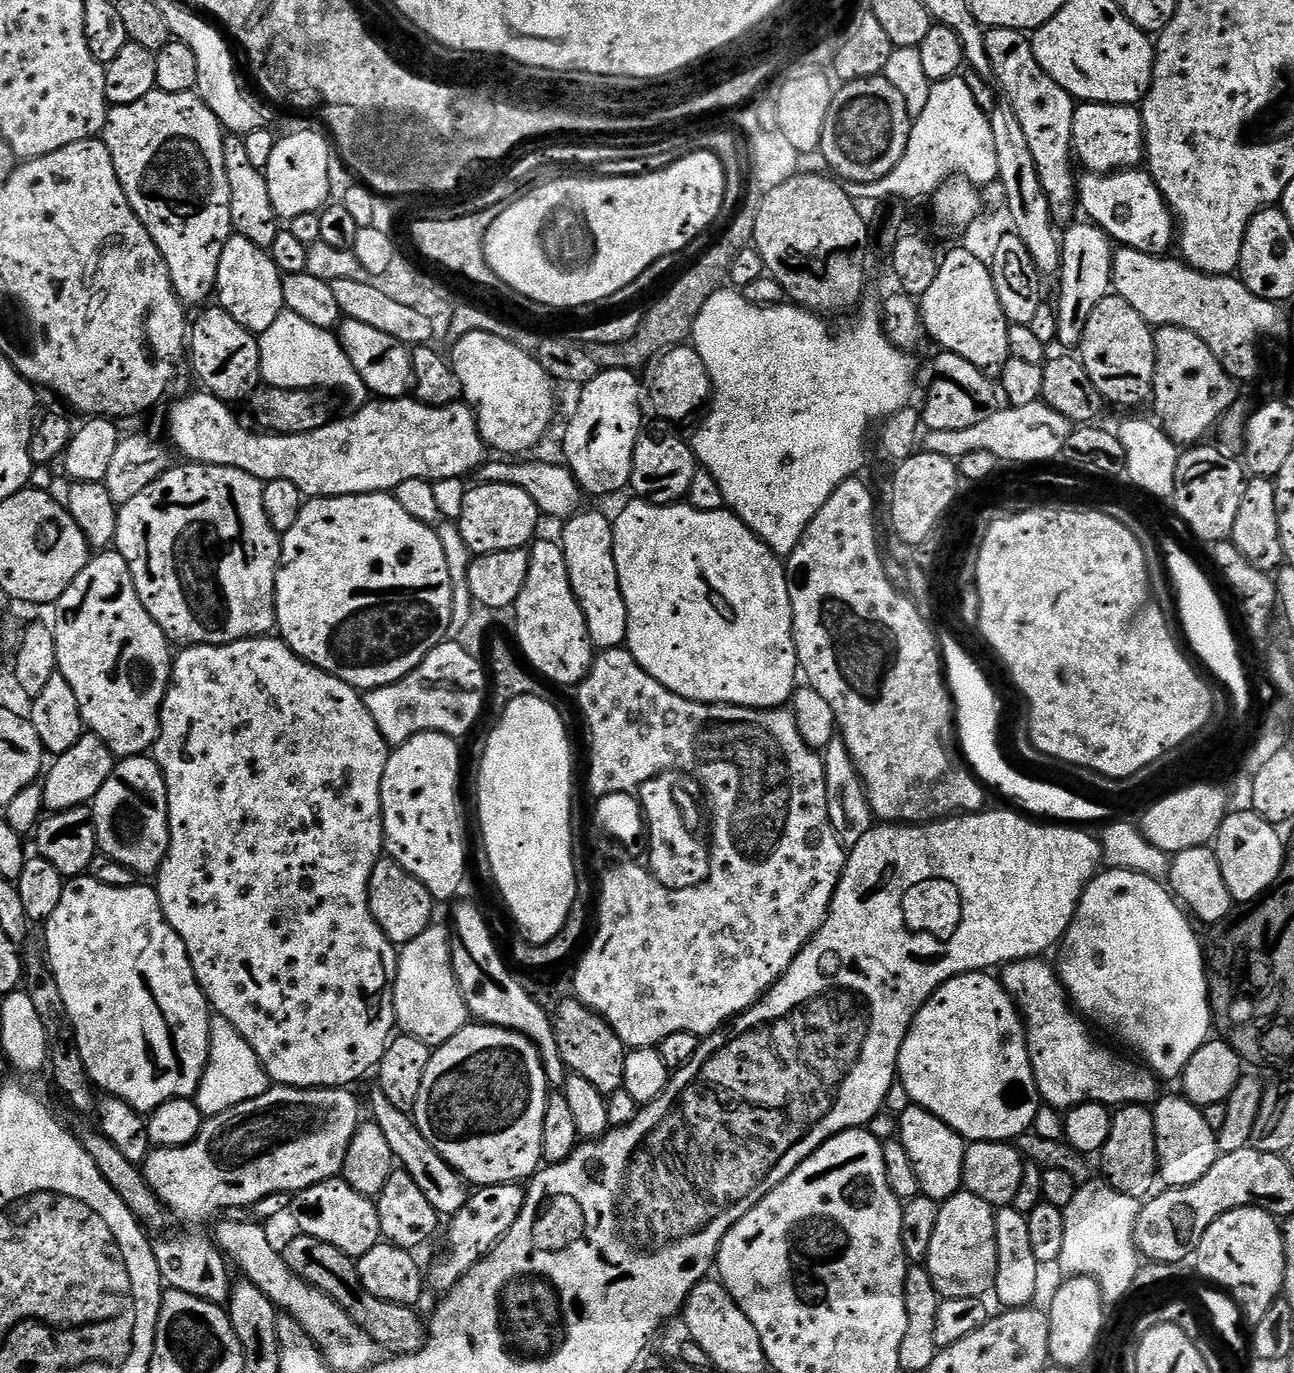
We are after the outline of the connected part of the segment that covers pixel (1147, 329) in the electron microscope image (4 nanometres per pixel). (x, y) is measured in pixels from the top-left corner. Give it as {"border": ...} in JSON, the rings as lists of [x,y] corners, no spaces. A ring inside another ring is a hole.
{"border":[[[1109,294],[1094,308],[1078,349],[1091,382],[1107,403],[1136,406],[1148,402],[1156,373],[1156,339],[1151,325],[1125,299]]]}

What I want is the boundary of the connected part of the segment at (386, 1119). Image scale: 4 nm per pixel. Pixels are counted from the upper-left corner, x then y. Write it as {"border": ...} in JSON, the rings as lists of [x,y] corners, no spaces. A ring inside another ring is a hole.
{"border":[[[379,1090],[373,1091],[372,1096],[372,1116],[371,1119],[386,1134],[386,1142],[390,1142],[390,1150],[393,1157],[398,1161],[399,1167],[418,1182],[418,1190],[426,1194],[430,1201],[430,1206],[440,1213],[441,1217],[451,1218],[457,1216],[466,1206],[470,1195],[470,1185],[463,1176],[459,1176],[450,1165],[422,1138],[422,1134],[416,1128],[415,1119],[409,1113],[398,1110],[398,1106],[390,1103],[390,1098],[382,1094]]]}

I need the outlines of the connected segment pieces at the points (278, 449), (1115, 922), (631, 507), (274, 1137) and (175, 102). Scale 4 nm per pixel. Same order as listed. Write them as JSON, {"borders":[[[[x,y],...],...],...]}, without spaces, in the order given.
{"borders":[[[[207,390],[199,391],[173,402],[168,412],[171,447],[194,464],[242,470],[265,482],[294,482],[304,498],[391,493],[402,482],[411,480],[464,478],[486,460],[486,445],[476,425],[476,414],[464,402],[431,408],[411,398],[376,398],[373,404],[361,403],[361,408],[345,420],[336,418],[318,430],[277,436],[263,430],[247,432],[225,401]]],[[[1108,868],[1092,877],[1087,888],[1085,888],[1078,910],[1068,927],[1068,933],[1065,934],[1060,952],[1060,964],[1058,963],[1058,975],[1060,981],[1064,983],[1064,991],[1071,1003],[1074,1005],[1077,1013],[1085,1021],[1093,1025],[1101,1024],[1108,1032],[1117,1032],[1138,1055],[1139,1059],[1157,1077],[1174,1081],[1180,1078],[1184,1073],[1184,1068],[1196,1051],[1210,1040],[1210,1034],[1214,1028],[1212,1018],[1212,1005],[1208,1003],[1208,973],[1206,971],[1206,952],[1200,948],[1200,940],[1196,937],[1196,932],[1192,929],[1193,921],[1186,915],[1185,909],[1178,903],[1177,897],[1161,881],[1151,880],[1148,876],[1143,876],[1130,870],[1118,870],[1117,868]]],[[[639,498],[633,499],[633,504],[628,504],[621,510],[617,516],[614,516],[612,533],[614,534],[614,562],[618,566],[618,582],[622,586],[622,598],[626,598],[626,614],[628,615],[628,639],[626,647],[628,653],[638,662],[638,666],[642,666],[642,670],[646,670],[646,674],[650,674],[650,678],[654,678],[654,682],[662,682],[662,686],[666,686],[666,690],[670,690],[674,694],[678,694],[682,698],[690,698],[690,702],[702,702],[703,704],[729,704],[730,706],[742,706],[743,708],[784,708],[792,699],[793,692],[798,687],[798,661],[796,659],[796,643],[794,642],[794,634],[792,633],[792,603],[790,602],[790,590],[788,589],[788,573],[786,564],[781,557],[770,550],[770,546],[766,546],[755,536],[738,516],[730,510],[694,510],[687,502],[677,502],[674,504],[650,504],[647,500]]],[[[272,1086],[269,1087],[266,1094],[262,1094],[258,1098],[250,1098],[250,1102],[242,1102],[222,1114],[207,1117],[200,1125],[199,1134],[189,1144],[184,1144],[180,1148],[153,1147],[142,1165],[144,1181],[152,1187],[152,1192],[160,1199],[160,1203],[164,1205],[171,1215],[173,1212],[178,1219],[185,1220],[188,1224],[204,1224],[211,1216],[217,1215],[216,1217],[219,1217],[221,1215],[219,1212],[223,1208],[240,1208],[243,1204],[255,1204],[256,1206],[269,1198],[276,1198],[281,1194],[286,1194],[282,1192],[295,1194],[323,1180],[339,1177],[350,1142],[361,1123],[360,1104],[356,1101],[355,1094],[348,1088],[286,1088],[283,1086]]],[[[195,91],[151,92],[146,98],[138,98],[138,102],[109,107],[104,123],[102,139],[114,158],[118,182],[122,182],[122,190],[134,214],[138,214],[150,238],[154,238],[154,246],[158,246],[168,264],[176,292],[185,302],[200,300],[210,292],[209,281],[218,278],[222,250],[234,234],[230,218],[230,182],[226,182],[224,161],[225,135],[225,129],[220,127],[210,106],[206,106]]]]}

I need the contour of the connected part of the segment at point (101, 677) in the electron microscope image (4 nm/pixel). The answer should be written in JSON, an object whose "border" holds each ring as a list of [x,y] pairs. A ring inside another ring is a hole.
{"border":[[[115,550],[93,555],[53,611],[57,671],[74,692],[85,729],[102,738],[117,758],[145,755],[160,733],[161,706],[171,684],[172,646],[142,606],[126,558]]]}

